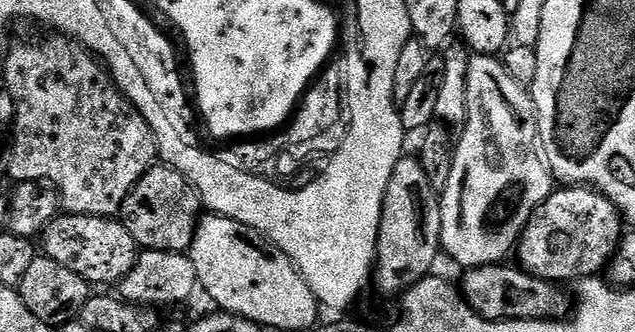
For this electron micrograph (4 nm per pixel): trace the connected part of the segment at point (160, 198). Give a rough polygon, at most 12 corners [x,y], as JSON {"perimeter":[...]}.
{"perimeter":[[155,165],[120,218],[139,248],[186,253],[203,211],[179,171]]}

